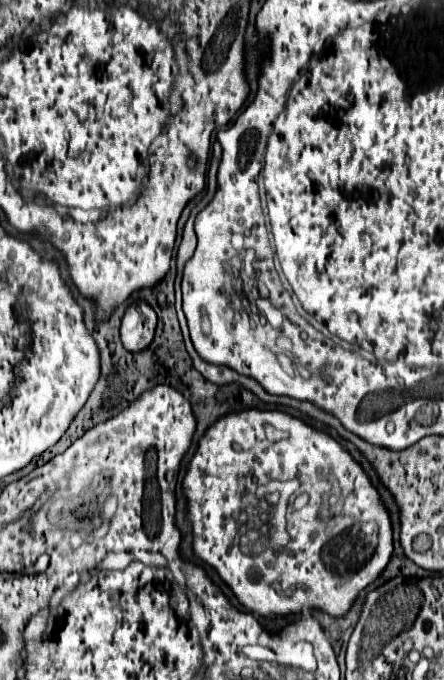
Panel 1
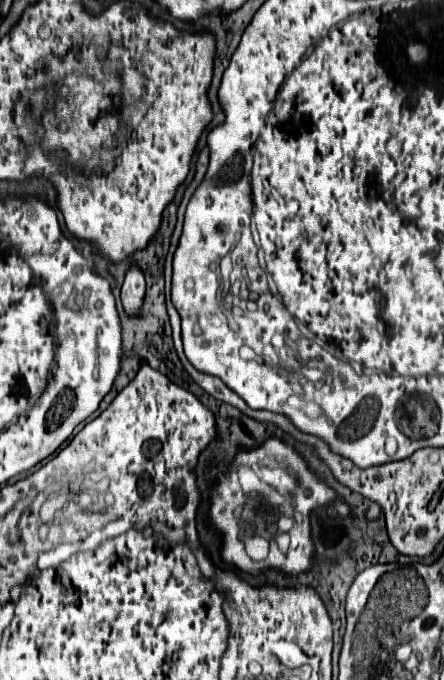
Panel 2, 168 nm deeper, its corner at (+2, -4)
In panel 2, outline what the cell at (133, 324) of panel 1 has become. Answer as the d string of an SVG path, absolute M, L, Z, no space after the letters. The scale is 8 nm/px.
M130 266L122 284L122 304L128 314L136 314L142 308L144 298L144 272L138 266Z

